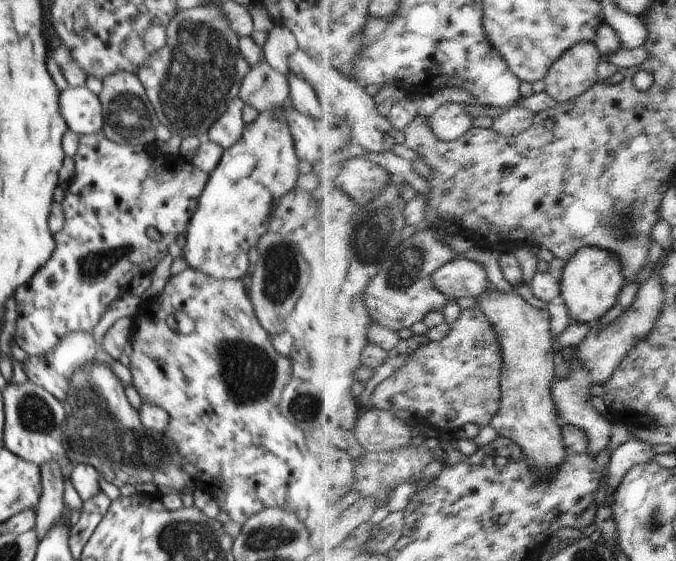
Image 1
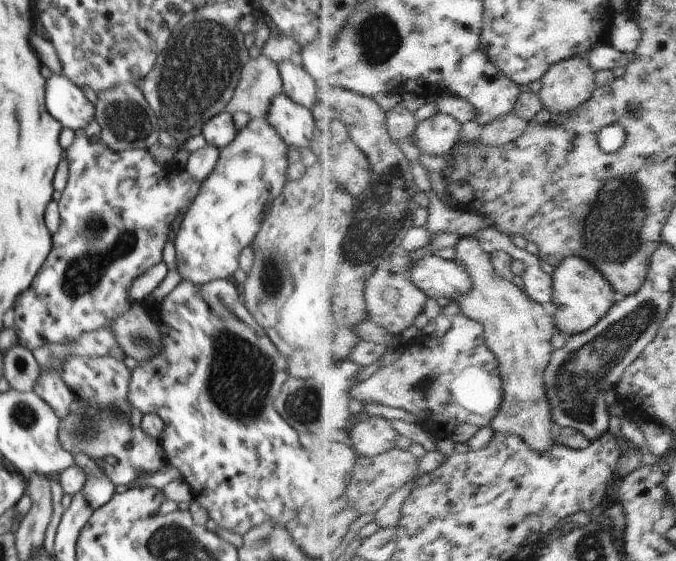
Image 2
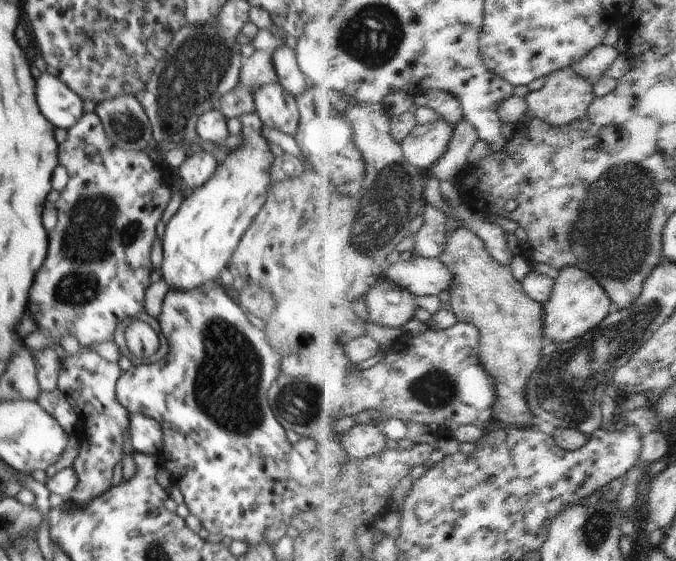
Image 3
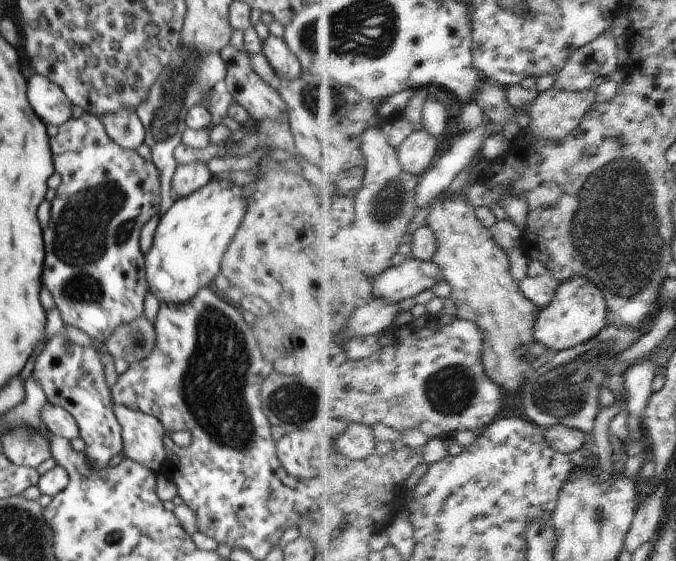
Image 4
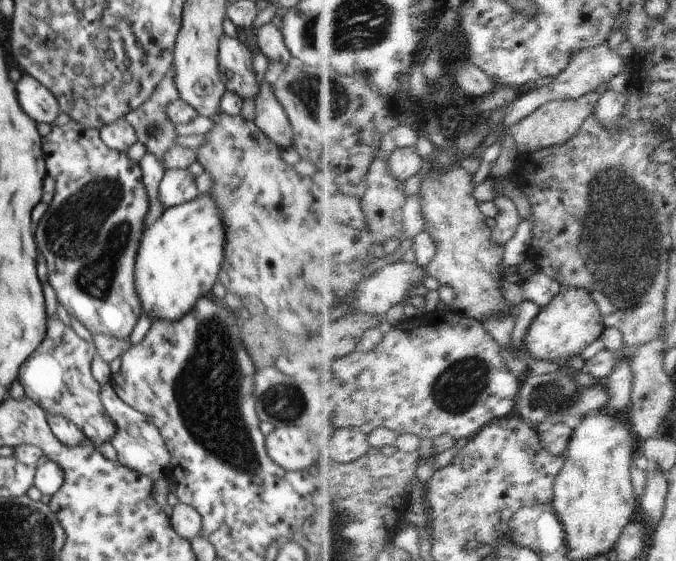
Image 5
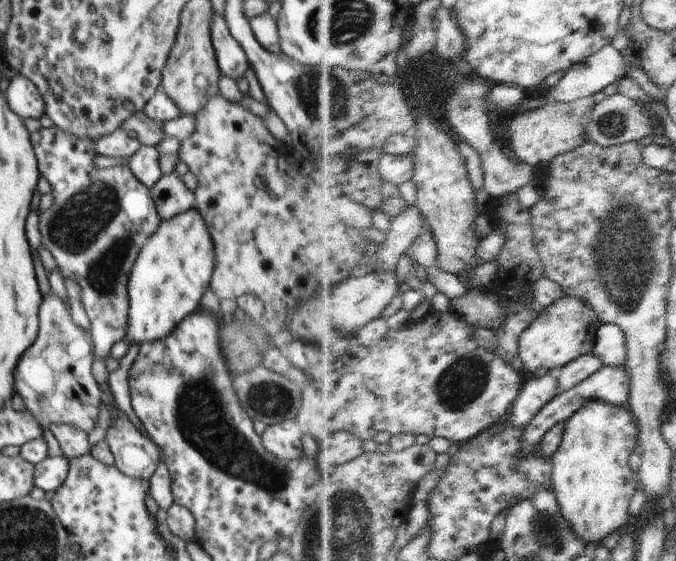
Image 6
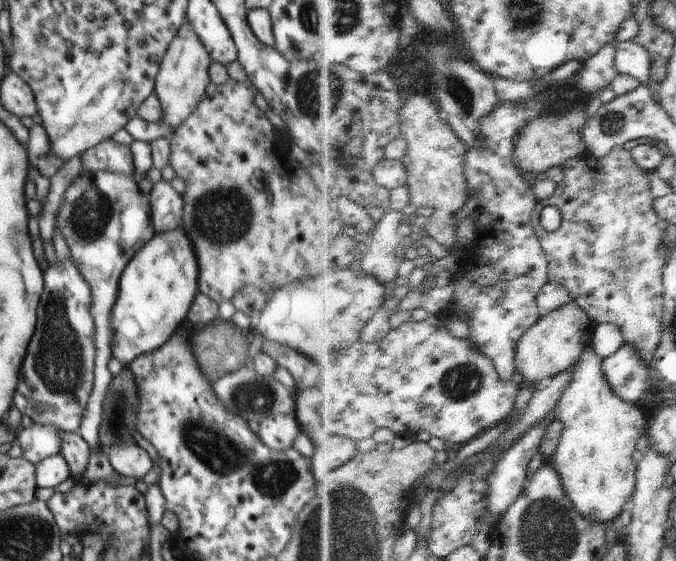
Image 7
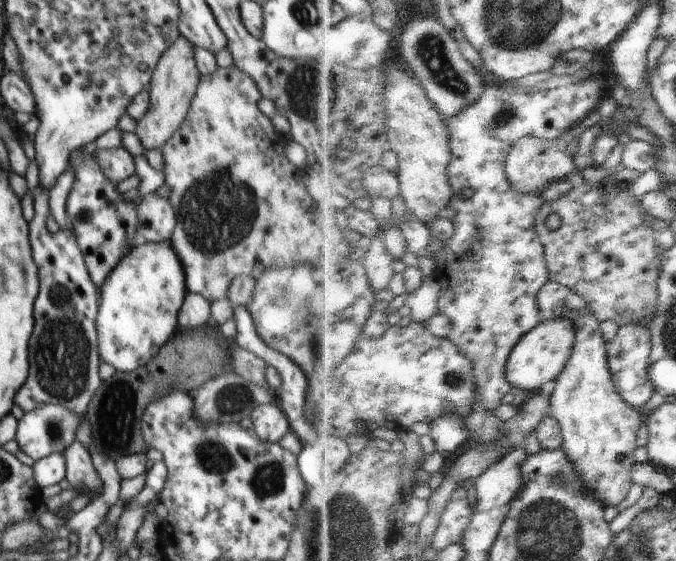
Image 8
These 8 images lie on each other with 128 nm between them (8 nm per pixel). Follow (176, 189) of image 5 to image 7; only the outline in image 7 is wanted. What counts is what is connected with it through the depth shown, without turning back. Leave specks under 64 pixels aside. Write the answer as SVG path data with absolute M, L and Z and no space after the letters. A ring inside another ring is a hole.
M168 181L156 182L149 193L150 218L156 233L174 231L181 226L182 195Z

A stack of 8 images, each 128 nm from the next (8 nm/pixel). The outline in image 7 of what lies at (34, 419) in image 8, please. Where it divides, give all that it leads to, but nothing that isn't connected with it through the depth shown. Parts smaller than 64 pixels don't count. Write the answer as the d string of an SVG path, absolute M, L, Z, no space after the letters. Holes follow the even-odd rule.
M34 423L18 433L15 440L22 448L22 457L36 465L47 457L61 453L61 434L51 425Z

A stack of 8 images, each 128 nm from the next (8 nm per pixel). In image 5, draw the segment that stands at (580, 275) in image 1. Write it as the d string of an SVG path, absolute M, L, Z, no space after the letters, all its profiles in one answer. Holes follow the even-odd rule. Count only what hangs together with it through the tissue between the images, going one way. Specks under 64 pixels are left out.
M563 288L554 300L534 318L524 339L525 348L536 360L554 360L566 366L570 358L582 354L608 330L600 304L586 288Z

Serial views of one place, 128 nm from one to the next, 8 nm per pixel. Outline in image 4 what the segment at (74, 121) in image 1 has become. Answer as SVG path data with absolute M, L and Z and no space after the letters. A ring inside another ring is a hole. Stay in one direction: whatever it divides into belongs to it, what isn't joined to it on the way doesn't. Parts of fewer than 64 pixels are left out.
M36 72L26 80L28 80L28 92L26 92L28 102L32 110L38 116L42 116L44 124L59 127L72 119L72 102L58 84Z

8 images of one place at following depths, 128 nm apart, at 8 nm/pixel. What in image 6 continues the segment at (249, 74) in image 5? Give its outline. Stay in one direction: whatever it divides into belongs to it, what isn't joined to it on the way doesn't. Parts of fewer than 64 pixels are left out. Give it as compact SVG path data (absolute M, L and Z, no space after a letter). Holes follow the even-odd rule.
M217 13L212 16L210 36L212 36L212 44L221 75L232 78L234 82L244 78L249 69L248 58L246 58L242 46L230 34L225 18Z

